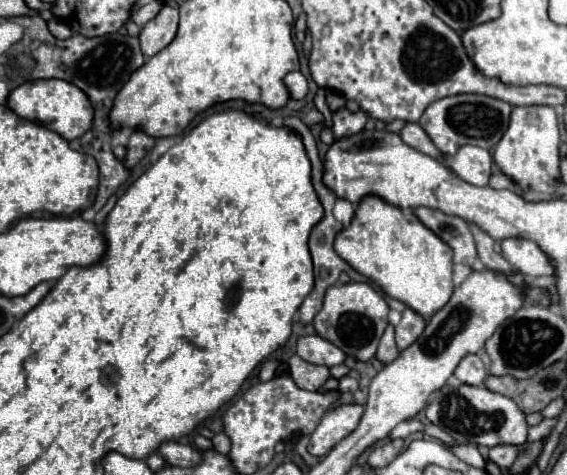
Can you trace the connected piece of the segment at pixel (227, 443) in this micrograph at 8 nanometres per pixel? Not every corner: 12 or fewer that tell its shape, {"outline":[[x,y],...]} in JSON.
{"outline":[[215,434],[211,438],[213,448],[221,454],[231,450],[227,434]]}

